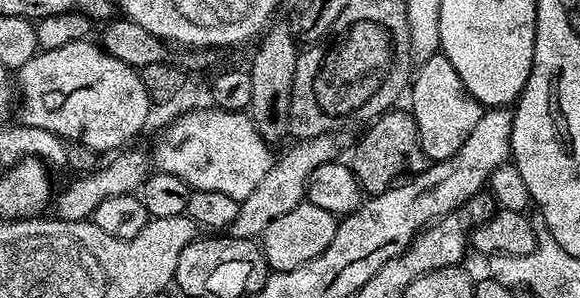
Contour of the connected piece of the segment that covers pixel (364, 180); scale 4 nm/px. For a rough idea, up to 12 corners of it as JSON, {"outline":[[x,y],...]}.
{"outline":[[412,113],[376,115],[353,150],[366,195],[427,165]]}

